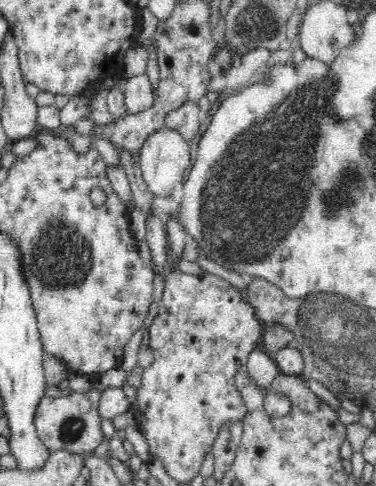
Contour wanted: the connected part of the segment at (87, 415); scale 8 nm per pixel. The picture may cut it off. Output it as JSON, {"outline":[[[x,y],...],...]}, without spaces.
{"outline":[[[91,386],[89,391],[85,393],[73,392],[70,396],[53,398],[50,396],[42,396],[38,406],[36,406],[35,415],[35,428],[37,431],[37,436],[40,437],[40,441],[48,447],[51,451],[68,451],[76,454],[86,454],[88,456],[91,451],[103,440],[103,431],[101,422],[103,418],[100,416],[99,410],[92,408],[92,394],[94,393],[94,388]]]}

